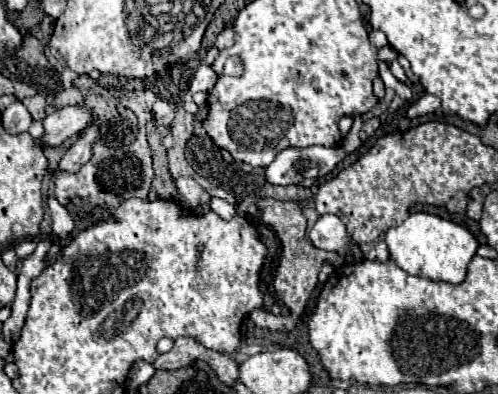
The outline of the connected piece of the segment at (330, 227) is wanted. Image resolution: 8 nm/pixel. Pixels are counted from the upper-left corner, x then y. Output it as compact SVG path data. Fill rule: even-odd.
M322 214L312 226L308 238L322 250L336 252L343 257L352 253L360 260L365 259L360 248L348 236L344 222L334 214Z

